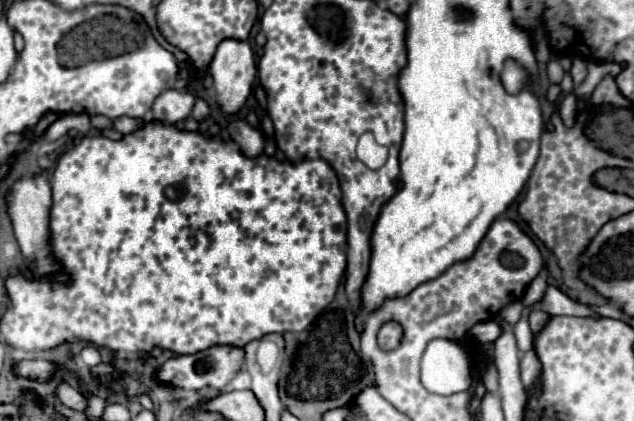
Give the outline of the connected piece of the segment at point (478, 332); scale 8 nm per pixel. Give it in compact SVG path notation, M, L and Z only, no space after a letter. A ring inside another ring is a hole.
M484 321L474 325L474 329L470 329L470 337L474 337L474 341L478 341L478 345L484 343L492 343L498 335L500 335L500 325L496 321Z

